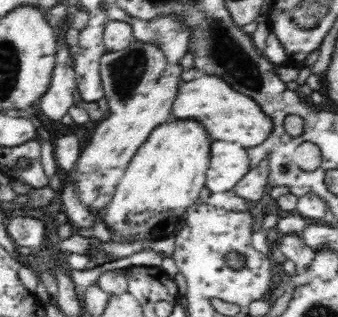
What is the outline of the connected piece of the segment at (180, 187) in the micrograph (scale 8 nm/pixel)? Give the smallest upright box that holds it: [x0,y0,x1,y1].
[103,121,211,242]

